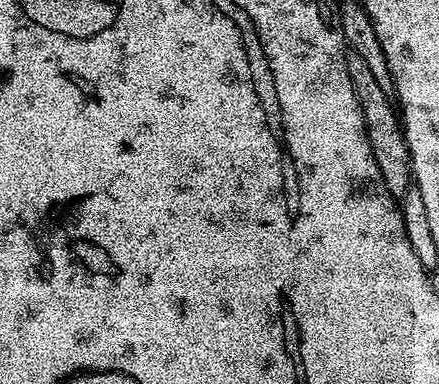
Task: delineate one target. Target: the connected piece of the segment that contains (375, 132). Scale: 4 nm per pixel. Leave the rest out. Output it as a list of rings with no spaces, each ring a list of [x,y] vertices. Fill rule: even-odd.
[[[350,51],[345,57],[347,70],[351,78],[351,86],[357,95],[359,106],[363,110],[363,122],[367,130],[367,138],[371,142],[371,154],[375,154],[375,162],[379,166],[379,174],[383,174],[383,182],[391,195],[401,198],[414,187],[413,163],[398,109],[391,99],[390,93],[379,82],[375,82],[375,74],[367,67],[367,62],[359,58],[359,54]]]

